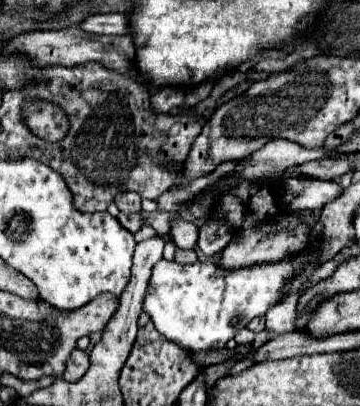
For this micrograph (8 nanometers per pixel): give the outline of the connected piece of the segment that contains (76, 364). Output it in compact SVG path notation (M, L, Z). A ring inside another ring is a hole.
M74 349L74 353L70 353L70 359L66 361L66 371L62 373L62 377L66 381L78 381L88 369L88 355L80 349Z

